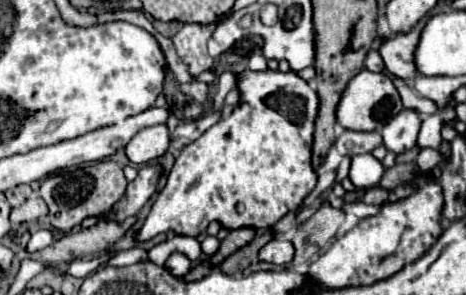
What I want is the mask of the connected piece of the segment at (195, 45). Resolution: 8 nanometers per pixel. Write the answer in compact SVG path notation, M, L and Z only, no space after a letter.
M184 24L182 30L172 36L174 48L182 62L190 68L190 74L198 76L204 70L212 68L212 56L206 50L206 42L218 24Z

